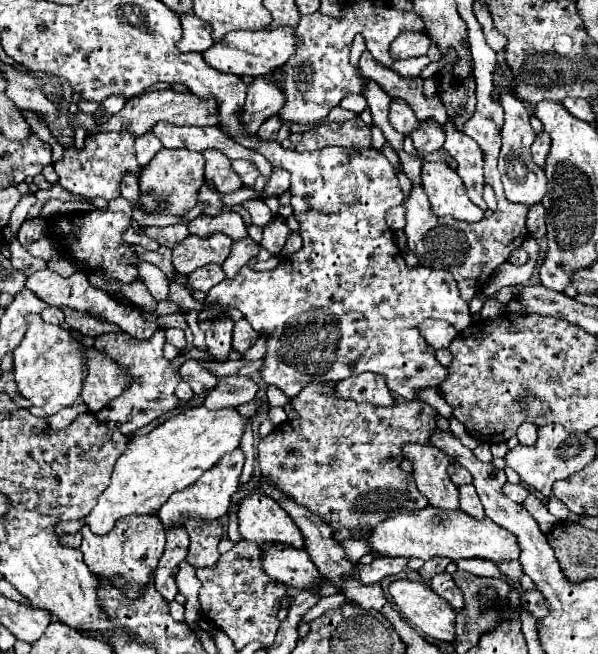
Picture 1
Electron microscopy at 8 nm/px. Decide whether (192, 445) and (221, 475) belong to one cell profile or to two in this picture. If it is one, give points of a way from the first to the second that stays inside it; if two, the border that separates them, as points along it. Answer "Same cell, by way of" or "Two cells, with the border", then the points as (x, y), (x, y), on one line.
Two cells, with the border (192, 485), (199, 480), (199, 477), (203, 476), (203, 473), (215, 468), (215, 465), (218, 465), (218, 462), (224, 456), (236, 451)

